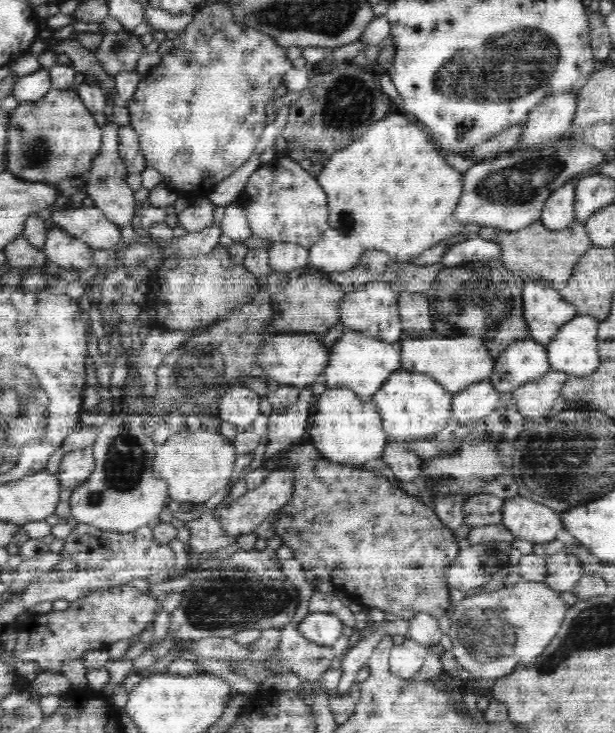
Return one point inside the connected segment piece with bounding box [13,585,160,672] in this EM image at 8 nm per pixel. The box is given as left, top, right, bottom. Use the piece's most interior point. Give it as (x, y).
(93, 622)

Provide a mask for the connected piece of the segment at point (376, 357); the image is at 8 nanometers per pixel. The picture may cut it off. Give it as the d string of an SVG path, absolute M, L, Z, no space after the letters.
M344 330L332 348L330 366L324 370L321 388L346 386L353 390L360 399L371 396L385 384L393 371L401 368L401 343L382 342L372 335L364 335L354 330Z

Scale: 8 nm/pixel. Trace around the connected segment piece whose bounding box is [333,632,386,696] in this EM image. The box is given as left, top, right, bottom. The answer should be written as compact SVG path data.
M372 632L366 639L360 640L355 647L352 647L344 659L342 659L342 678L336 689L336 695L343 696L349 693L349 689L355 682L358 672L368 664L380 639L386 634L383 632Z

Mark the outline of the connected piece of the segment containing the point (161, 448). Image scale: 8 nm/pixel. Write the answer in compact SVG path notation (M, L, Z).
M202 429L194 433L190 433L187 430L171 434L164 444L157 446L154 455L154 472L158 478L168 483L169 500L179 503L190 502L193 505L205 503L218 490L226 488L228 482L230 482L230 476L232 476L235 459L237 458L234 444L224 437L224 435Z

